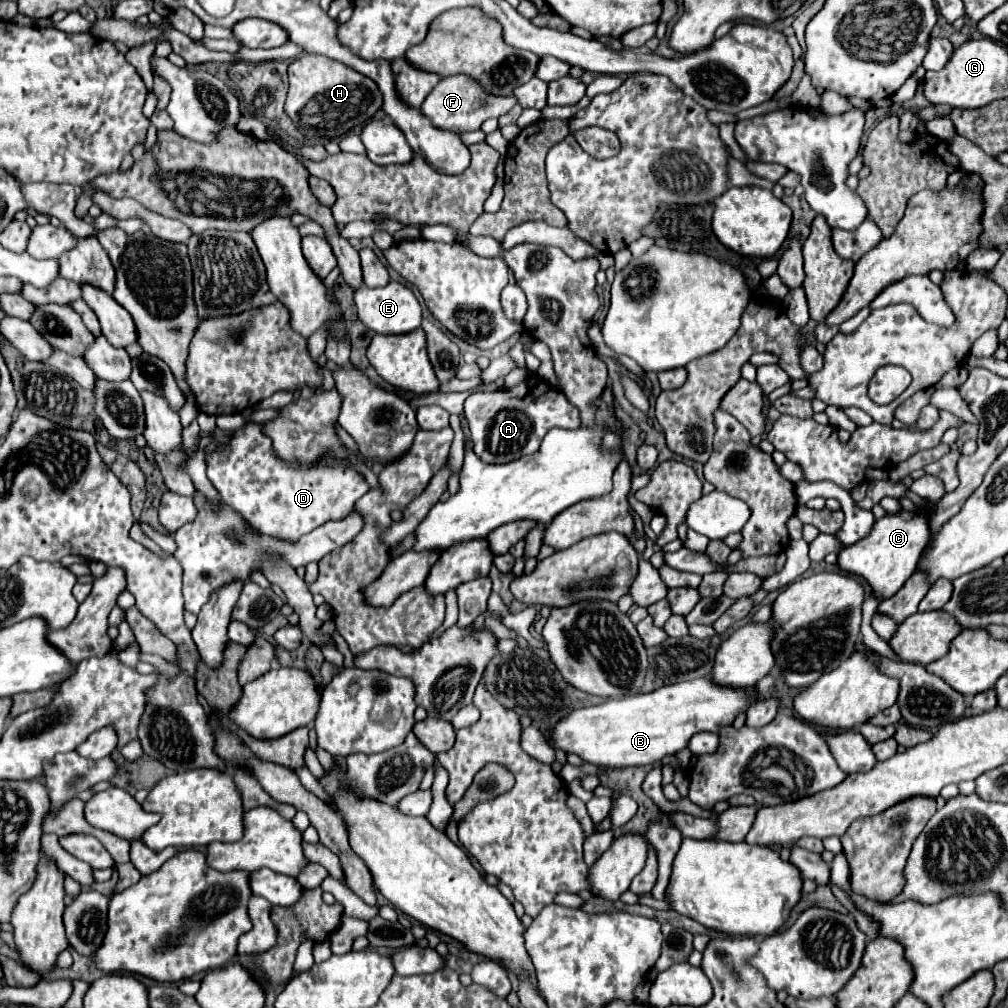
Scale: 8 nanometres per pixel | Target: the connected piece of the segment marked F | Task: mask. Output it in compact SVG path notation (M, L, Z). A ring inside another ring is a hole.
M449 76L449 78L441 78L439 84L429 92L425 102L421 104L421 112L437 128L449 130L453 134L463 134L463 132L479 130L487 118L499 118L501 114L509 112L515 102L517 102L517 98L513 98L513 96L497 98L497 96L485 94L481 90L481 86L477 86L477 82L473 82L469 76Z

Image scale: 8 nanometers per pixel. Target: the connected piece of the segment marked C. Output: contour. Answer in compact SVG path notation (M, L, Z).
M901 510L899 514L893 514L893 516L887 514L873 524L873 530L869 532L869 536L865 536L863 540L839 552L837 566L847 574L863 578L871 586L873 596L879 600L885 600L885 598L891 598L915 572L927 540L929 540L929 528L921 512L911 514Z

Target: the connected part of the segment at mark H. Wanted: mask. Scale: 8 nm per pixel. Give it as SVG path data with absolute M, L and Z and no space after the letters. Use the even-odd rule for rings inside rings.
M301 54L289 64L289 92L285 100L285 112L305 138L341 138L355 126L367 124L381 106L383 98L377 84L337 60L319 54Z

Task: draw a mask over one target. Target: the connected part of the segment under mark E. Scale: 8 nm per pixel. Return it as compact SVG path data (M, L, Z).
M391 280L383 288L361 286L359 290L355 290L355 304L357 304L359 320L377 334L405 334L421 326L421 306L415 294L405 284Z

